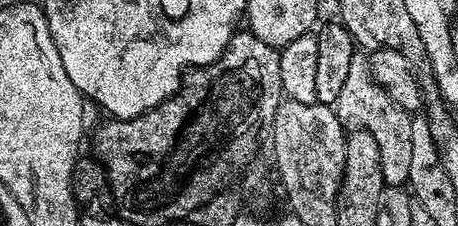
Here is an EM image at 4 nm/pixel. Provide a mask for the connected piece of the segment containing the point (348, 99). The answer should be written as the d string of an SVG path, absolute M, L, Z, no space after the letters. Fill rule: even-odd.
M355 55L348 66L348 78L344 78L344 86L340 89L340 98L336 105L338 119L350 126L357 126L368 130L372 138L380 146L380 166L382 179L387 185L405 185L409 178L409 162L411 147L409 132L411 117L402 111L392 98L374 80L370 66L365 55Z

